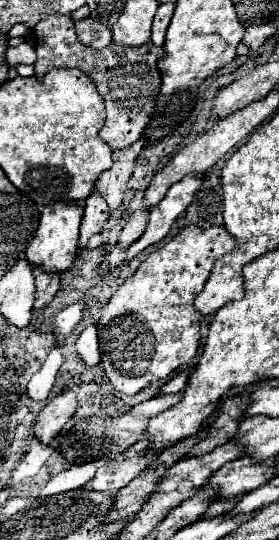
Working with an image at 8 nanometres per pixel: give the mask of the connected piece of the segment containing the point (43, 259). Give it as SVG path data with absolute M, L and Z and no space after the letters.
M60 201L60 203L44 207L36 235L26 249L26 259L32 265L42 265L46 271L60 273L60 271L70 269L76 259L76 253L78 253L78 233L80 233L82 213L84 213L84 209L80 203L66 205L66 201Z

